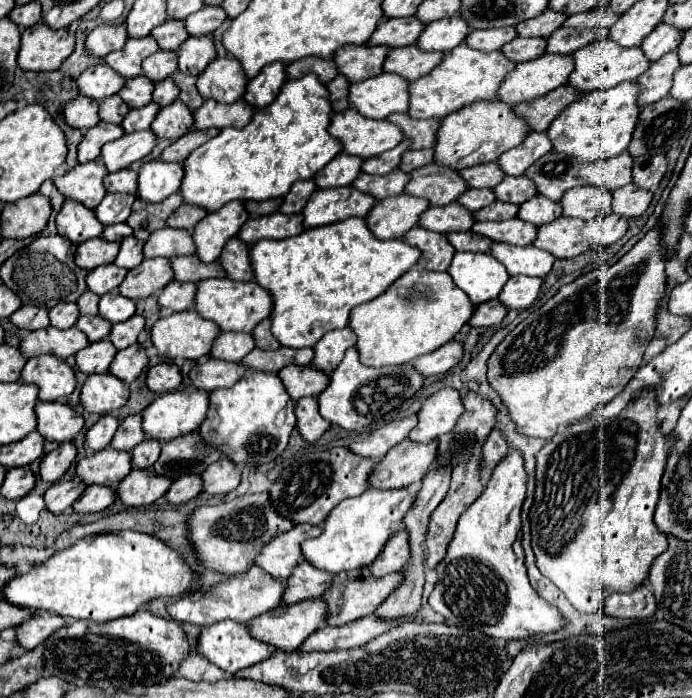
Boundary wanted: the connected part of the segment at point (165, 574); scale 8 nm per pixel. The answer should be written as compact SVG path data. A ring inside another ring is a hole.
M123 530L123 532L99 534L95 538L87 536L63 552L55 552L47 562L43 562L43 566L31 570L29 574L15 576L5 586L3 594L5 594L5 600L15 606L23 606L31 610L41 608L51 614L59 614L59 616L75 618L75 620L89 618L95 622L107 622L107 620L135 614L139 608L143 608L153 598L159 598L159 596L173 598L173 596L187 594L195 590L197 582L199 582L199 574L187 566L185 558L181 556L177 548L169 546L165 540L153 534Z

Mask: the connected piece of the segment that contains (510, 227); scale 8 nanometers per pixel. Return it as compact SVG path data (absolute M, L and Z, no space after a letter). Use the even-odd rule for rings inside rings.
M511 218L511 220L503 220L503 222L475 222L471 232L479 234L479 236L487 236L493 242L505 242L505 244L517 244L513 240L525 240L519 244L527 246L535 240L537 228L533 224L521 222L519 218Z

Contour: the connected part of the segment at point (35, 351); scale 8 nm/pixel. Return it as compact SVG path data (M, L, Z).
M47 326L43 330L27 332L21 338L19 350L27 360L43 356L43 354L53 354L53 356L65 360L69 356L75 356L85 346L89 346L89 340L75 326L71 326L67 330Z

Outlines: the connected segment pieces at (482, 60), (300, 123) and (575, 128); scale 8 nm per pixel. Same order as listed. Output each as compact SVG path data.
M465 42L447 52L439 66L435 66L423 78L411 82L409 86L409 116L415 120L425 118L445 118L473 102L479 100L497 100L497 88L501 80L515 68L515 62L507 60L499 50L497 52L479 52L471 50Z
M303 76L303 80L287 80L275 98L273 104L267 108L255 110L251 122L237 130L237 128L223 128L215 138L199 146L187 160L183 162L185 176L181 182L179 194L183 196L185 204L199 206L207 212L219 210L223 204L231 200L271 200L281 198L289 192L291 184L297 180L311 180L329 160L333 160L341 152L341 144L329 136L327 126L331 120L331 104L327 96L327 88L319 84L317 76Z
M623 82L611 90L595 90L589 94L589 98L583 96L569 104L549 126L553 152L573 156L581 162L605 160L625 152L639 116L637 94L639 86L635 82Z

